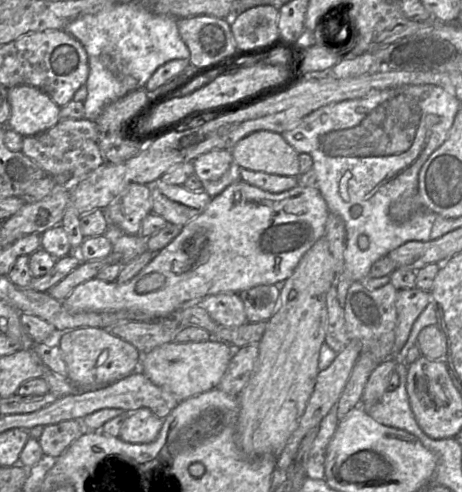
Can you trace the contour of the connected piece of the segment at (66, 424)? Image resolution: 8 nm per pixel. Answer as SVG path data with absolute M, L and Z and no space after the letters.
M69 420L47 425L38 439L46 459L59 457L78 437L84 433L81 421Z

